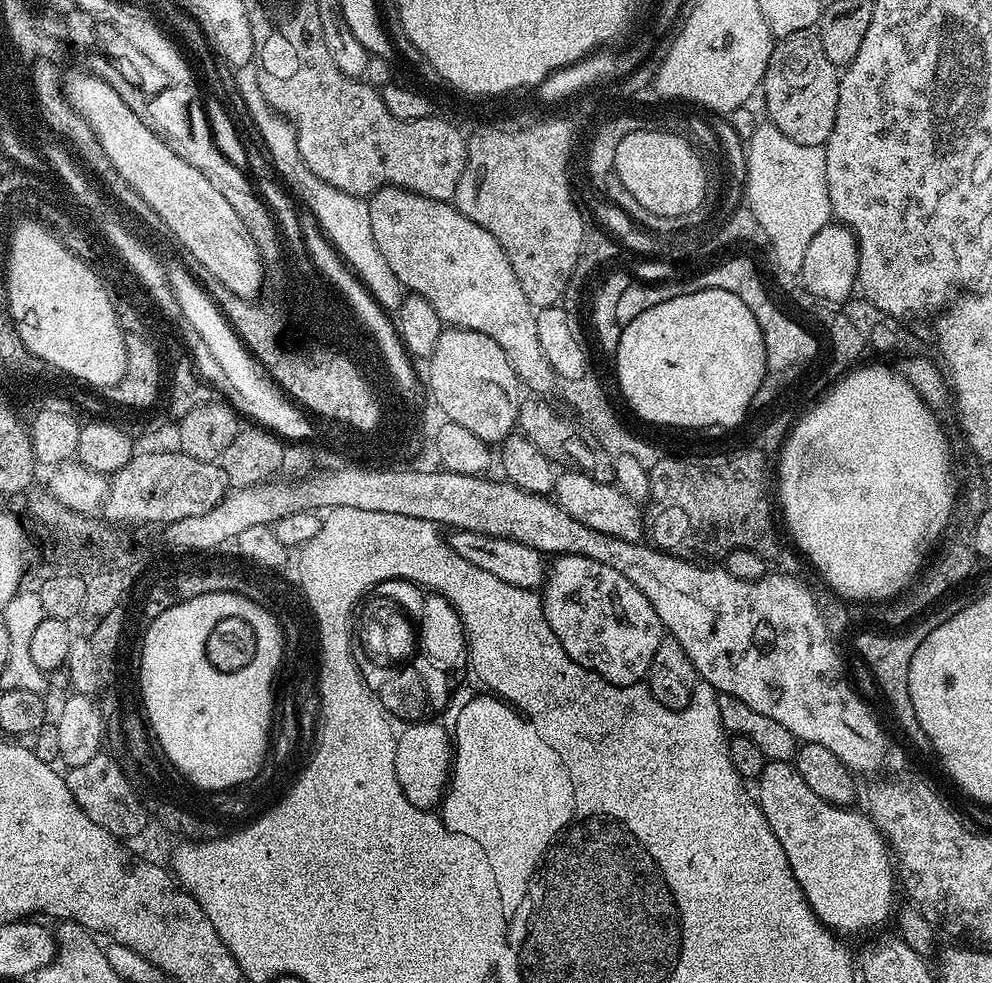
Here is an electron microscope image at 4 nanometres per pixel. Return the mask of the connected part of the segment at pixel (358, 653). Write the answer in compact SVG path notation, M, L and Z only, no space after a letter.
M387 580L359 601L352 622L352 657L369 688L387 688L401 671L400 660L407 661L410 653L417 647L418 639L413 621L408 621L400 613L400 604L420 606L425 597L419 584L413 584L410 580Z

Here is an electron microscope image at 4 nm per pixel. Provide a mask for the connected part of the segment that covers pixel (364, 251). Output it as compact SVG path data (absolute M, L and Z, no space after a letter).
M244 70L239 73L239 76L239 96L245 99L248 113L252 116L257 130L260 131L261 137L264 139L272 164L281 173L303 179L304 188L308 189L308 193L311 193L311 197L306 201L306 207L318 218L325 236L331 240L337 252L345 259L345 263L364 283L368 293L377 300L385 312L399 313L406 289L402 282L398 282L398 274L394 274L394 270L390 270L390 266L386 266L386 257L382 255L382 250L378 250L378 242L374 242L374 230L370 230L368 200L346 194L315 176L304 164L303 157L300 156L296 141L296 129L292 127L292 123L284 119L280 113L273 112L264 101L257 73L252 70Z

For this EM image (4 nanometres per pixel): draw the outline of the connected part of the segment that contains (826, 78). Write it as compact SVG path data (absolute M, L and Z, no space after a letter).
M799 34L783 37L773 47L770 62L762 85L767 119L786 138L802 142L802 146L823 146L834 130L834 118L838 114L838 86L840 72L826 58L819 35Z

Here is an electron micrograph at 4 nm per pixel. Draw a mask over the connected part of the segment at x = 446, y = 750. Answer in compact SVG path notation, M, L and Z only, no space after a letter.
M420 722L406 727L395 739L393 756L395 776L406 798L415 808L435 809L445 795L454 759L454 745L447 727L436 722Z

